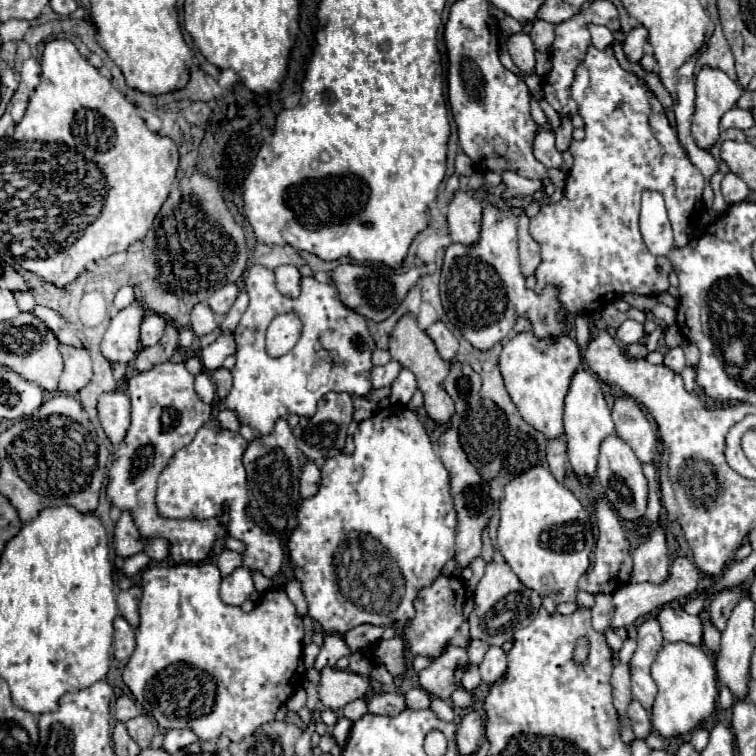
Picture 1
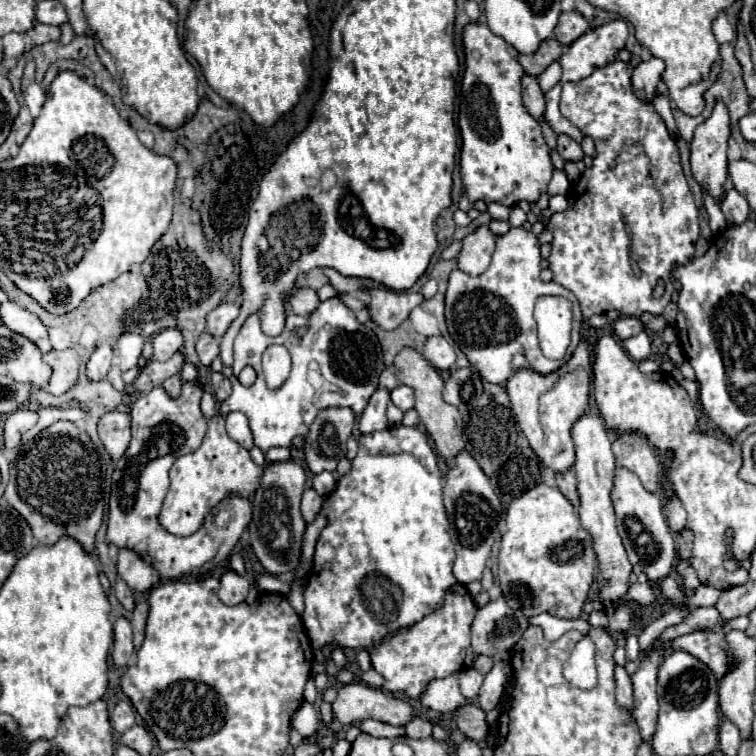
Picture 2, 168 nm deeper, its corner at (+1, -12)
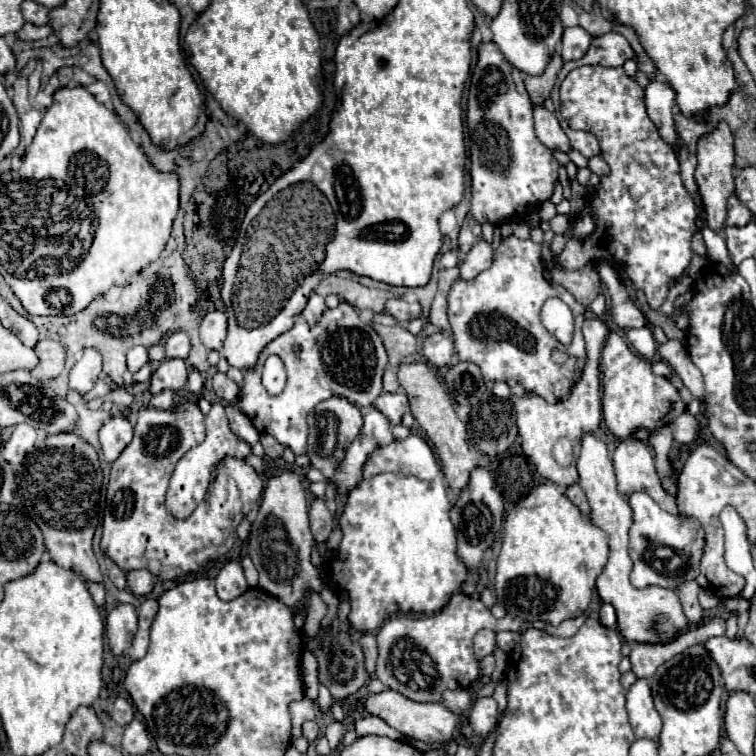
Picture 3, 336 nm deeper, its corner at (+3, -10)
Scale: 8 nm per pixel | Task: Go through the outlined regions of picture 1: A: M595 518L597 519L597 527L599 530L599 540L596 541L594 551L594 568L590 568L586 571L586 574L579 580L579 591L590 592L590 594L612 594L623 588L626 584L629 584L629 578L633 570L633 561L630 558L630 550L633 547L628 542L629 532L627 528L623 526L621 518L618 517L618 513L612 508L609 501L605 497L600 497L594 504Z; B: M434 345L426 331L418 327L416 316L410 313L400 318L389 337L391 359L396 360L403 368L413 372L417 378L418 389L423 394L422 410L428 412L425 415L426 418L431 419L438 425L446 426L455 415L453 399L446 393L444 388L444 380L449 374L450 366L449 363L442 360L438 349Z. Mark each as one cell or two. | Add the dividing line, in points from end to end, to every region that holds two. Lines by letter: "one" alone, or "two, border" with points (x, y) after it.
A: one
B: one

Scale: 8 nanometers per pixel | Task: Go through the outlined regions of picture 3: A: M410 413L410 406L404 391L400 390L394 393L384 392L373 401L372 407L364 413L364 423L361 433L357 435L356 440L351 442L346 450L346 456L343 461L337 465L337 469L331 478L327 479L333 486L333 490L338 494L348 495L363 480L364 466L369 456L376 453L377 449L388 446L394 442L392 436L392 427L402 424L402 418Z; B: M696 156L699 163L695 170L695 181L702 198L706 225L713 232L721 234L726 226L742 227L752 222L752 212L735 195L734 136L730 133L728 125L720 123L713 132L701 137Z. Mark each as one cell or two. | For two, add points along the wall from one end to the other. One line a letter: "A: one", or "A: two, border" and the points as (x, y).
A: two, border (371, 407), (376, 409), (392, 426)
B: two, border (734, 195), (732, 194), (726, 200), (726, 225)

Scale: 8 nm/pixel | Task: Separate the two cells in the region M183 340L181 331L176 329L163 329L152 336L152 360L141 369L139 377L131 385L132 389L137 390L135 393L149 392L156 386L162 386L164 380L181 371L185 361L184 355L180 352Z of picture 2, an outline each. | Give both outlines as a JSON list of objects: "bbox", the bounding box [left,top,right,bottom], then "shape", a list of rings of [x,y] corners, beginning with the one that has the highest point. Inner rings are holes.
[{"bbox":[150,329,183,361],"shape":[[[163,329],[152,336],[150,343],[153,345],[152,360],[167,361],[175,352],[180,352],[183,347],[183,336],[176,329]]]},{"bbox":[131,352,184,394],"shape":[[[175,352],[167,361],[149,361],[141,369],[139,377],[134,380],[135,382],[131,385],[131,388],[135,388],[137,390],[135,393],[140,394],[149,392],[156,386],[162,386],[164,380],[181,371],[184,361],[184,355],[181,352]]]}]

